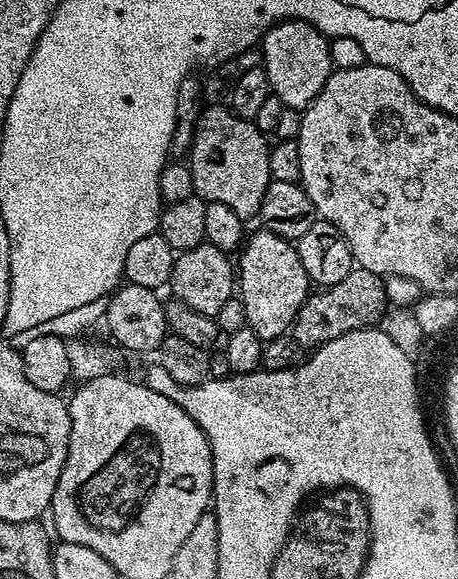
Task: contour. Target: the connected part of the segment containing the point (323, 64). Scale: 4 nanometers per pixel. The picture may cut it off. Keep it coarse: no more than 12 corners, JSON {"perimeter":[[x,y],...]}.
{"perimeter":[[282,20],[259,49],[269,90],[304,110],[334,66],[329,40]]}

